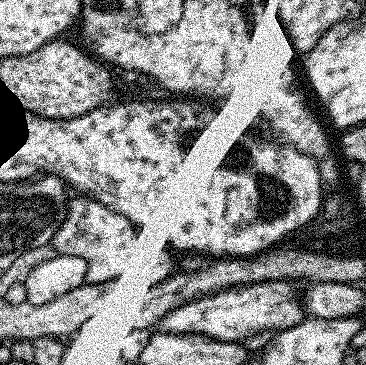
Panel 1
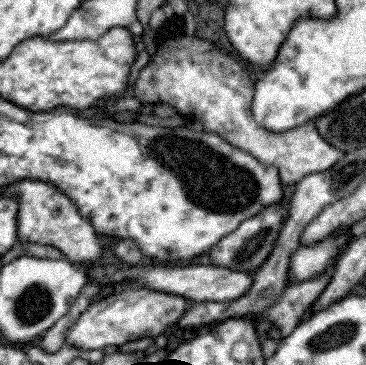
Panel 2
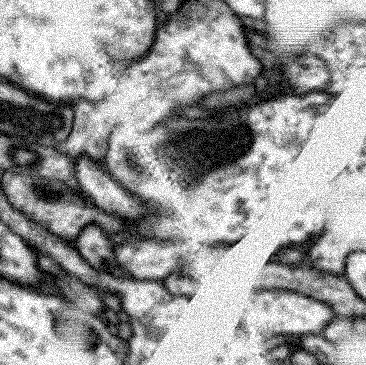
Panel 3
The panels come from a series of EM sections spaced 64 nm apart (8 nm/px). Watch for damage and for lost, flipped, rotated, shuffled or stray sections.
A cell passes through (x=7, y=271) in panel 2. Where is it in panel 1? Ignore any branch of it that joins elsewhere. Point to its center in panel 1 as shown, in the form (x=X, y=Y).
(x=50, y=280)

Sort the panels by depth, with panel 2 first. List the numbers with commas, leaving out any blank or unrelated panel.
2, 3, 1

